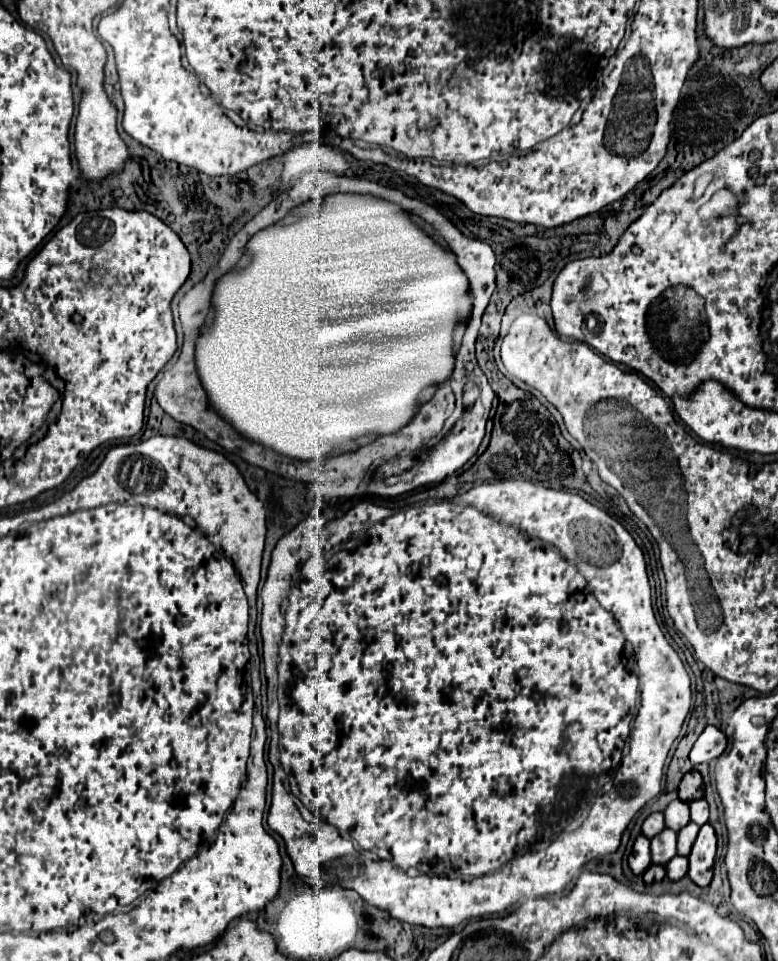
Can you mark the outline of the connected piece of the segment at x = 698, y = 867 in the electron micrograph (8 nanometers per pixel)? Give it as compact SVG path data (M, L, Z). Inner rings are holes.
M707 823L701 827L691 855L689 855L689 877L699 885L707 887L713 877L713 861L715 861L715 851L717 851L717 839L713 827Z

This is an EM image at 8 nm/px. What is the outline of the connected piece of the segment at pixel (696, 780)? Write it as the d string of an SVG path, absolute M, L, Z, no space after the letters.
M689 771L679 785L679 799L695 801L695 799L701 799L703 795L705 795L703 779L701 779L699 771Z

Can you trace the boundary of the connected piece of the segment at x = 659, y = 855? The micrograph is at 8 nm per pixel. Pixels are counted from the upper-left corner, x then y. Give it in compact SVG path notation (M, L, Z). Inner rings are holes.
M663 829L657 837L651 839L651 859L657 865L667 865L669 859L673 859L673 855L677 855L675 849L677 843L677 833L673 829Z

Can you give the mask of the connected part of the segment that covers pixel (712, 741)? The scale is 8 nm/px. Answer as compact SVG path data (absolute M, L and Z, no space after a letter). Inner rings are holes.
M707 725L705 731L699 735L697 743L693 745L689 759L693 765L703 763L703 761L711 761L715 757L719 757L723 751L727 749L727 737L723 731L719 731L713 725Z

